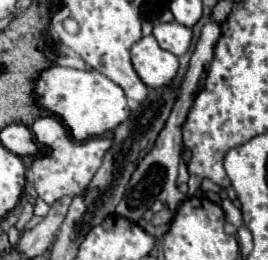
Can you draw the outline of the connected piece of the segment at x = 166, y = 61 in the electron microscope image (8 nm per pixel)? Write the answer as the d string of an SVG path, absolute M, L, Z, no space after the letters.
M144 36L138 40L130 54L136 74L148 88L168 86L178 72L178 58L172 52L162 50L154 36Z

